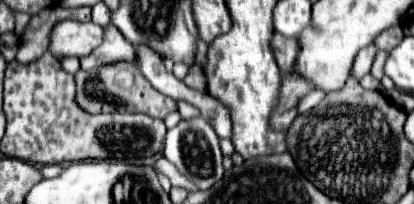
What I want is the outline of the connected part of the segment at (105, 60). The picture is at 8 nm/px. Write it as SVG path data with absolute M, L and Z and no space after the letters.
M105 26L105 40L101 42L101 46L97 46L97 50L93 50L93 54L81 58L81 68L89 70L95 66L103 66L103 64L111 64L111 62L135 62L135 48L131 42L125 42L125 36L113 26Z

